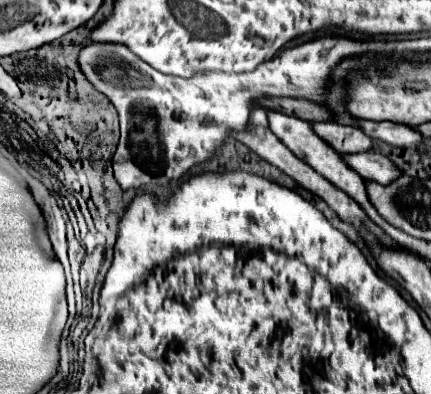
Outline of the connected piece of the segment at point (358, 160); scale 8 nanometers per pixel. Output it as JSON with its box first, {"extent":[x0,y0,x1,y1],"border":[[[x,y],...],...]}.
{"extent":[344,150,402,184],"border":[[[374,150],[360,152],[360,154],[344,154],[344,160],[364,180],[376,180],[378,184],[390,184],[390,180],[402,176],[402,170],[396,168],[396,164],[388,156]]]}

